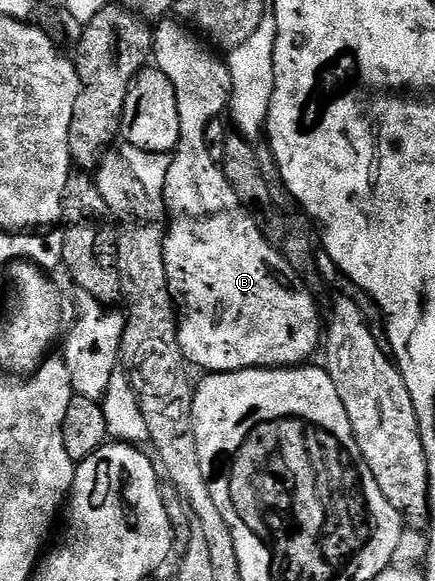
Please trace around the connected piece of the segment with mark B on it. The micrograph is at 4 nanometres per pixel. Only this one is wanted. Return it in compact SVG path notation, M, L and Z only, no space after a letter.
M161 19L152 29L155 67L170 78L170 86L174 86L174 94L178 98L180 137L175 152L171 153L172 165L162 199L169 222L168 239L164 242L166 274L173 297L178 298L182 305L183 319L178 324L180 348L189 365L196 367L197 364L208 374L247 368L300 366L311 361L308 359L322 344L320 312L316 309L318 300L296 276L281 249L264 235L256 217L244 207L238 194L234 194L234 186L230 186L223 167L210 154L208 127L212 120L225 115L232 92L228 65L215 54L195 31L189 30L179 19Z

